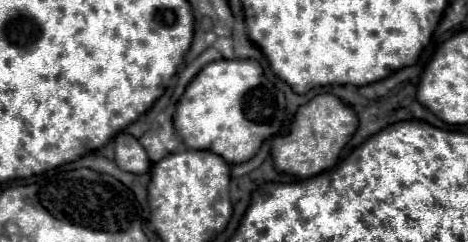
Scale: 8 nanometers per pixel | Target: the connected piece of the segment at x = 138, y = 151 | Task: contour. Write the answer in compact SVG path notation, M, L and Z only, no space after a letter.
M120 132L114 138L114 150L116 150L116 164L132 174L144 174L150 170L150 160L142 144L126 132Z

